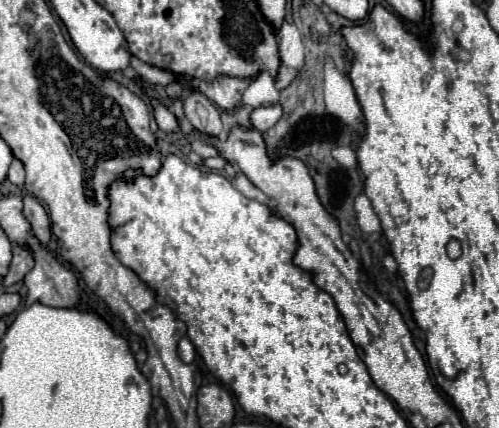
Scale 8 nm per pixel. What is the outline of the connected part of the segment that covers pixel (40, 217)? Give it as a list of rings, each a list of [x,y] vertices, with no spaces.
[[[25,195],[25,197],[23,197],[23,203],[25,203],[23,215],[25,215],[27,221],[31,223],[31,229],[33,229],[35,237],[37,237],[43,245],[47,245],[49,239],[51,239],[51,223],[49,223],[49,217],[47,217],[43,205],[41,205],[41,203],[37,201],[37,197],[33,197],[33,195]]]

